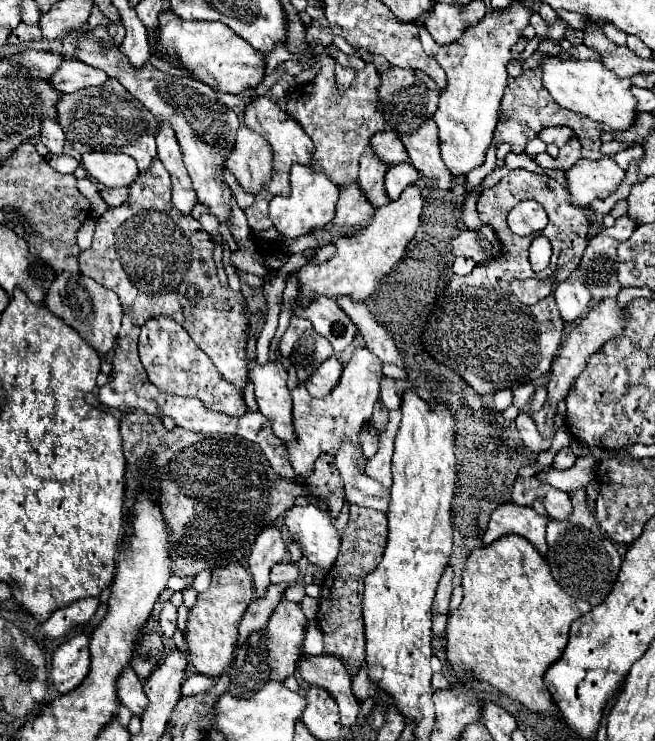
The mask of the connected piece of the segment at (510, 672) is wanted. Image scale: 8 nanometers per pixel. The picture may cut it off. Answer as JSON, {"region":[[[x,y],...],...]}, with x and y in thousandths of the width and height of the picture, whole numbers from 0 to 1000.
{"region":[[[771,721],[765,729],[740,740],[725,740],[707,767],[707,810],[698,823],[685,829],[679,864],[682,864],[682,891],[698,907],[719,907],[728,918],[740,918],[762,928],[771,939],[792,945],[811,961],[850,966],[850,955],[841,945],[835,926],[829,923],[829,910],[863,877],[869,861],[869,845],[878,834],[896,829],[902,815],[893,810],[878,810],[850,791],[841,777],[838,761],[820,745],[820,740],[805,731],[805,726],[789,721]]]}

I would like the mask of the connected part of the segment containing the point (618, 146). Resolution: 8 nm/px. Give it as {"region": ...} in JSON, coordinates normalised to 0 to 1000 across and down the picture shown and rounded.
{"region":[[[934,188],[931,192],[925,192],[918,197],[916,205],[925,211],[936,211],[942,205],[957,201],[960,194],[957,192],[948,192],[948,189]]]}

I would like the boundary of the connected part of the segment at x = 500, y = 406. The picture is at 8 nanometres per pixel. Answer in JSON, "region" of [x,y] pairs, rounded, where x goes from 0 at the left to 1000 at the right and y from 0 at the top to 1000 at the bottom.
{"region":[[[771,524],[771,526],[762,526],[762,529],[756,529],[756,537],[753,537],[753,543],[756,543],[756,551],[768,556],[771,551],[777,551],[777,548],[783,545],[783,526],[780,526],[780,524]]]}

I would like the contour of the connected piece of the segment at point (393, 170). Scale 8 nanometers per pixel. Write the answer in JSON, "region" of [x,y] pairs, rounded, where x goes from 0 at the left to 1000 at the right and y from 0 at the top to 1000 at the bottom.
{"region":[[[603,221],[588,235],[588,259],[597,270],[603,270],[624,248],[634,246],[640,246],[640,232],[627,221]]]}

